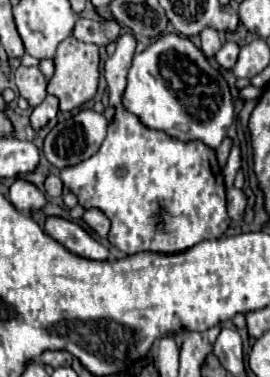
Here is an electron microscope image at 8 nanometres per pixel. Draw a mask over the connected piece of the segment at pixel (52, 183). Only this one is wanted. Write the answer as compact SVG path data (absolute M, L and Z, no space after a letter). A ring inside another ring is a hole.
M54 174L46 176L46 180L44 180L44 188L46 188L46 194L48 194L50 198L58 198L58 196L62 196L62 180L60 180L58 176L54 176Z

